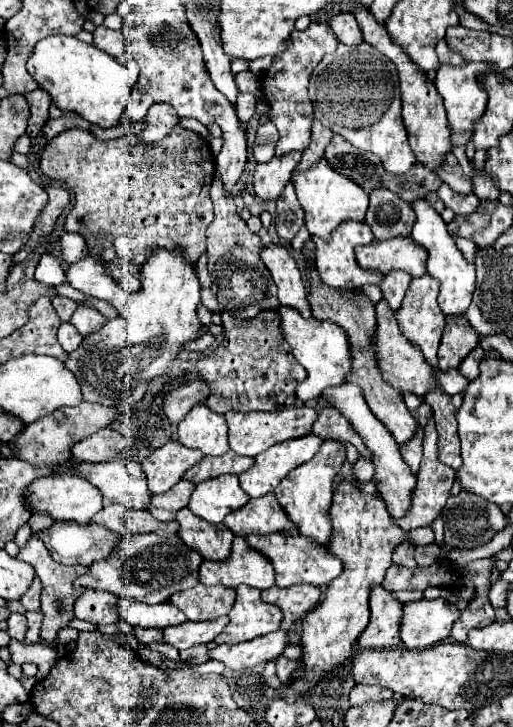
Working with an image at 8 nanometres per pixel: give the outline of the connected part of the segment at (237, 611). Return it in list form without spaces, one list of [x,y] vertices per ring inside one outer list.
[[[237,586],[237,600],[229,612],[227,628],[215,638],[215,644],[239,644],[275,632],[283,620],[277,606],[265,604],[257,588]]]

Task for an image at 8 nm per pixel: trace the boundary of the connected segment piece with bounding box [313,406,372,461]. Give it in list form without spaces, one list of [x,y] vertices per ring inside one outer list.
[[[327,406],[319,412],[317,422],[313,424],[313,434],[319,436],[321,440],[339,440],[339,442],[351,442],[357,451],[368,461],[372,461],[372,455],[353,430],[349,426],[349,420],[339,412],[333,410],[333,406]]]

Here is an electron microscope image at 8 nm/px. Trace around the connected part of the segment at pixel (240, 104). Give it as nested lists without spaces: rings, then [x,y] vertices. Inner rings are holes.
[[[239,94],[237,96],[237,104],[235,104],[235,112],[239,116],[241,122],[249,122],[255,114],[255,96],[253,94]]]

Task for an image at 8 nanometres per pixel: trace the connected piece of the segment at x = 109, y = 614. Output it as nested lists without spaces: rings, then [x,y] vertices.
[[[85,590],[83,596],[75,602],[75,616],[79,620],[87,620],[93,624],[115,624],[119,598],[109,592]]]

